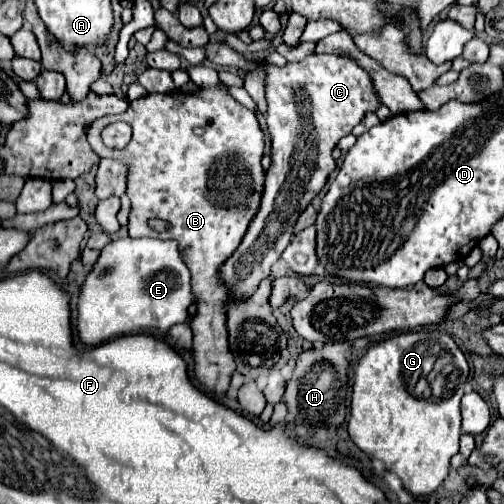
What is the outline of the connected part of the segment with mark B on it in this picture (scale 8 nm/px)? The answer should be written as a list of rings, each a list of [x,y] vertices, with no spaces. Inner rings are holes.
[[[220,87],[198,89],[196,93],[150,93],[130,101],[128,111],[122,115],[106,115],[96,119],[88,129],[88,143],[100,157],[122,161],[128,169],[126,195],[132,203],[128,221],[130,237],[156,237],[178,241],[178,251],[182,253],[182,259],[192,273],[192,293],[196,297],[196,317],[190,323],[194,333],[194,377],[204,389],[212,391],[218,397],[224,397],[230,387],[230,379],[236,365],[228,347],[226,333],[224,303],[228,299],[228,293],[218,281],[218,267],[222,265],[222,261],[226,261],[226,257],[230,257],[230,253],[234,253],[238,241],[242,241],[242,233],[246,233],[246,225],[250,223],[250,217],[254,217],[262,193],[264,169],[260,165],[260,159],[264,153],[264,135],[260,131],[254,111],[246,109]],[[114,119],[126,121],[132,127],[132,141],[124,149],[108,149],[100,139],[102,129]],[[154,217],[168,221],[170,229],[166,233],[154,233],[148,227],[148,219]]]

